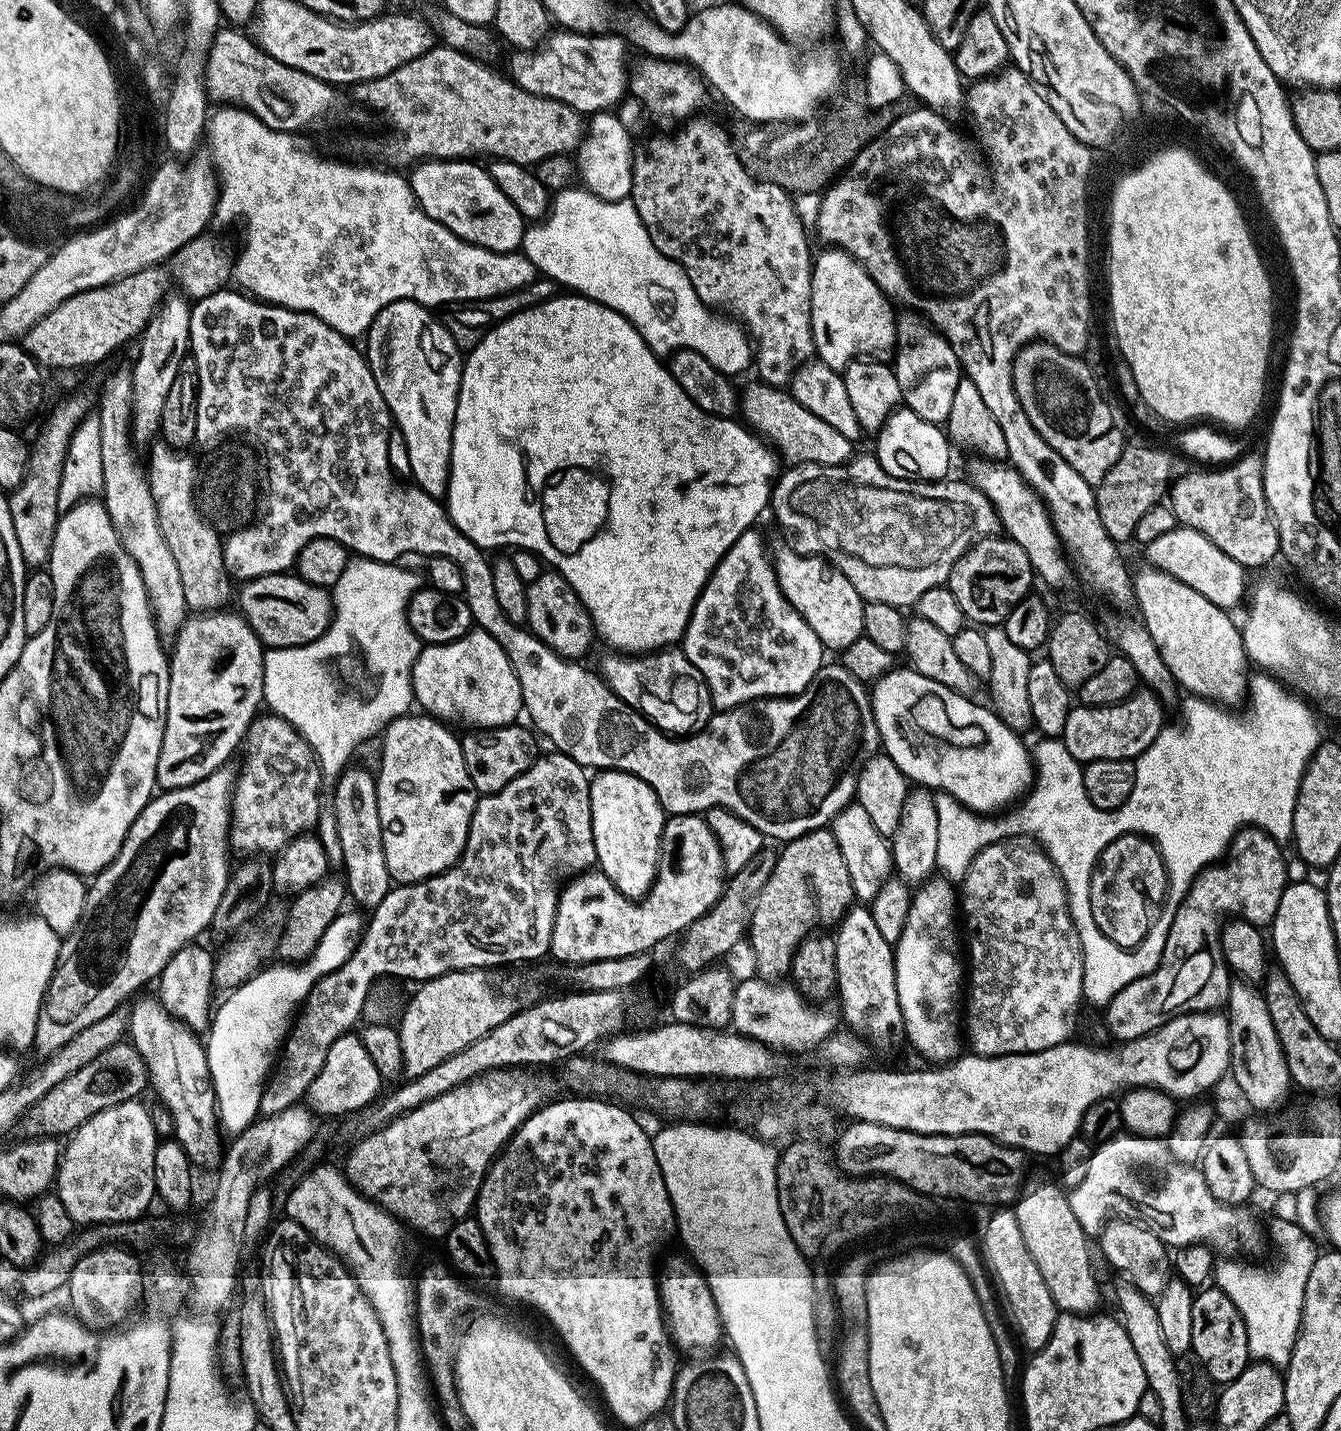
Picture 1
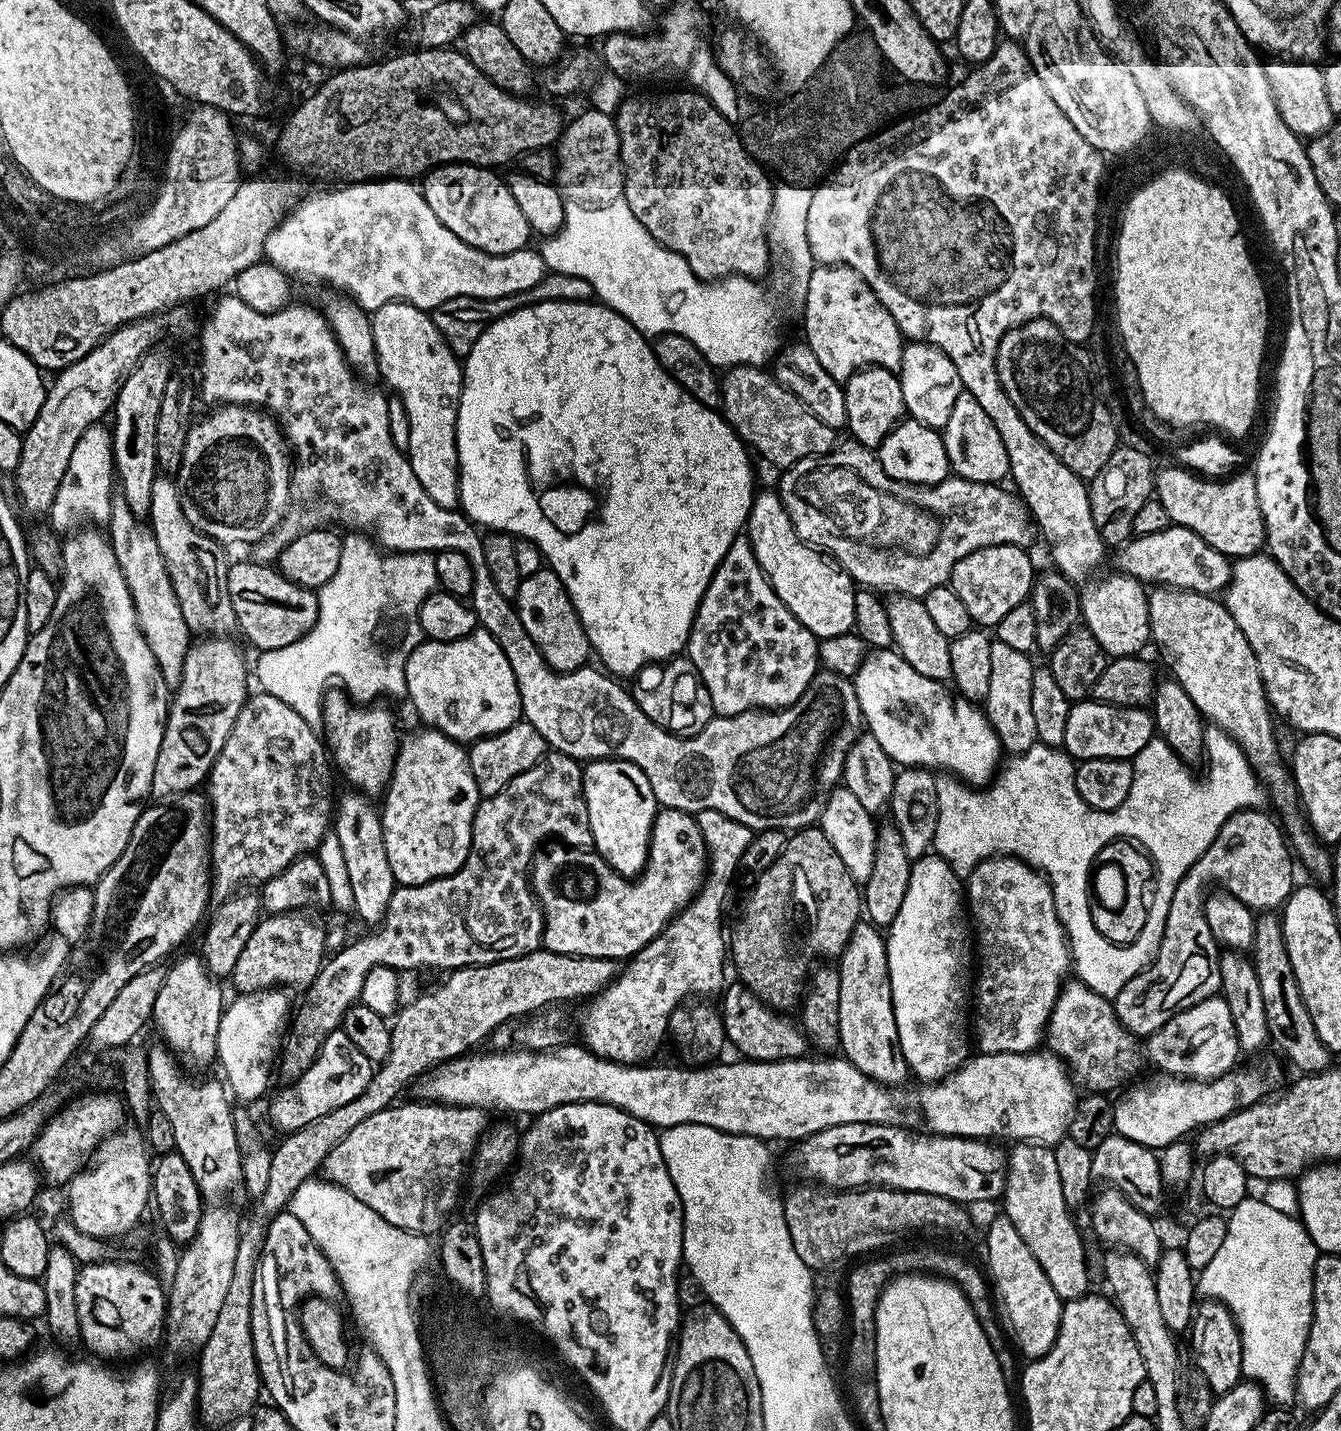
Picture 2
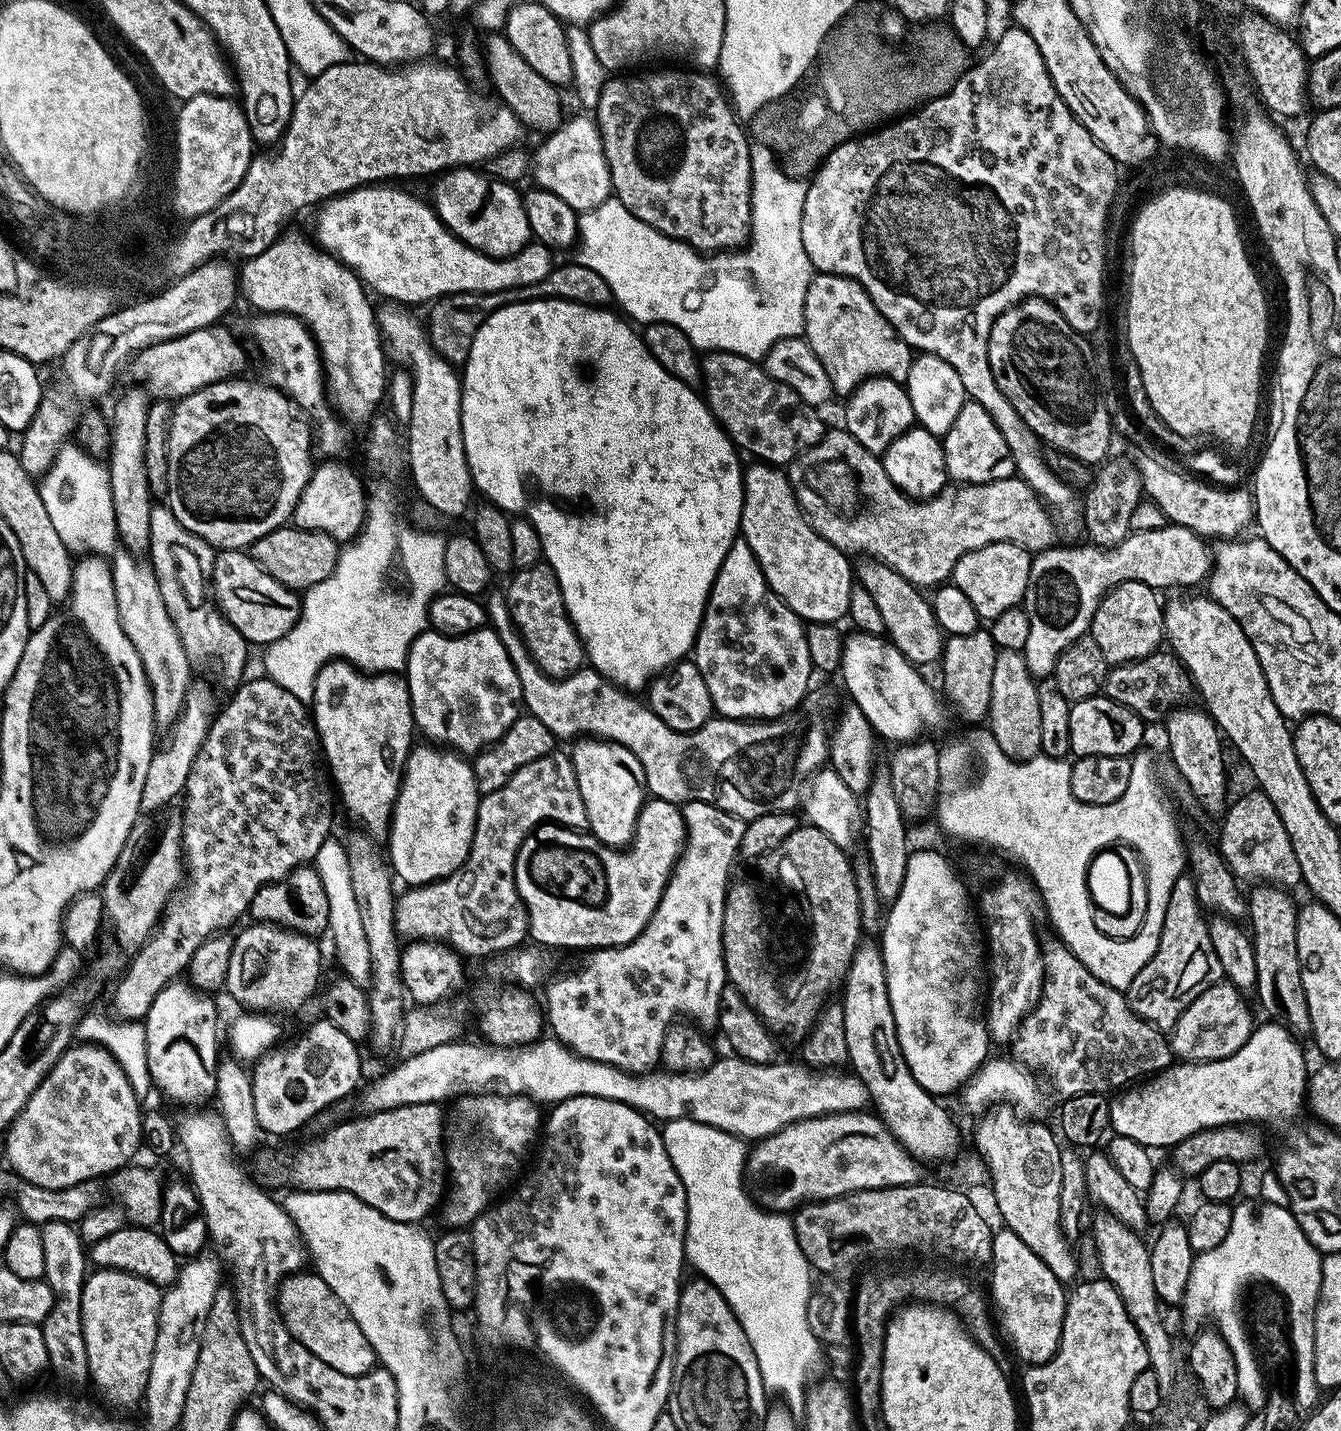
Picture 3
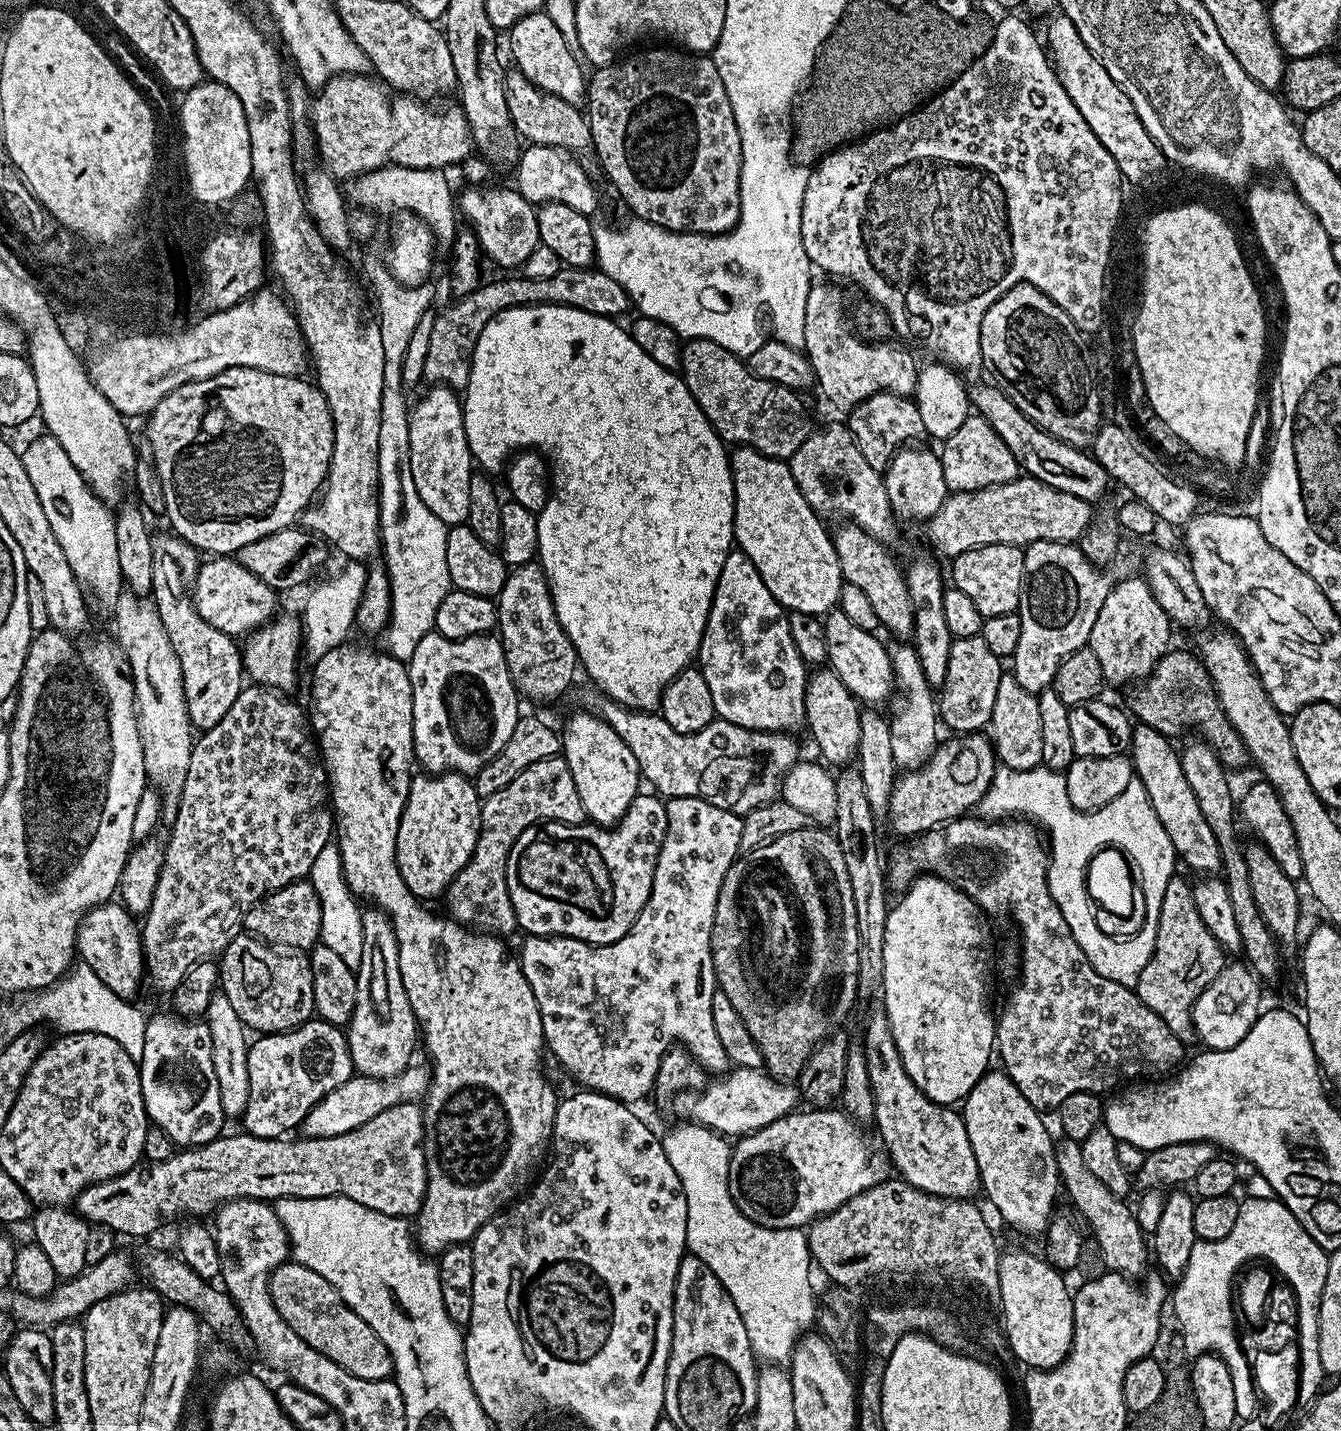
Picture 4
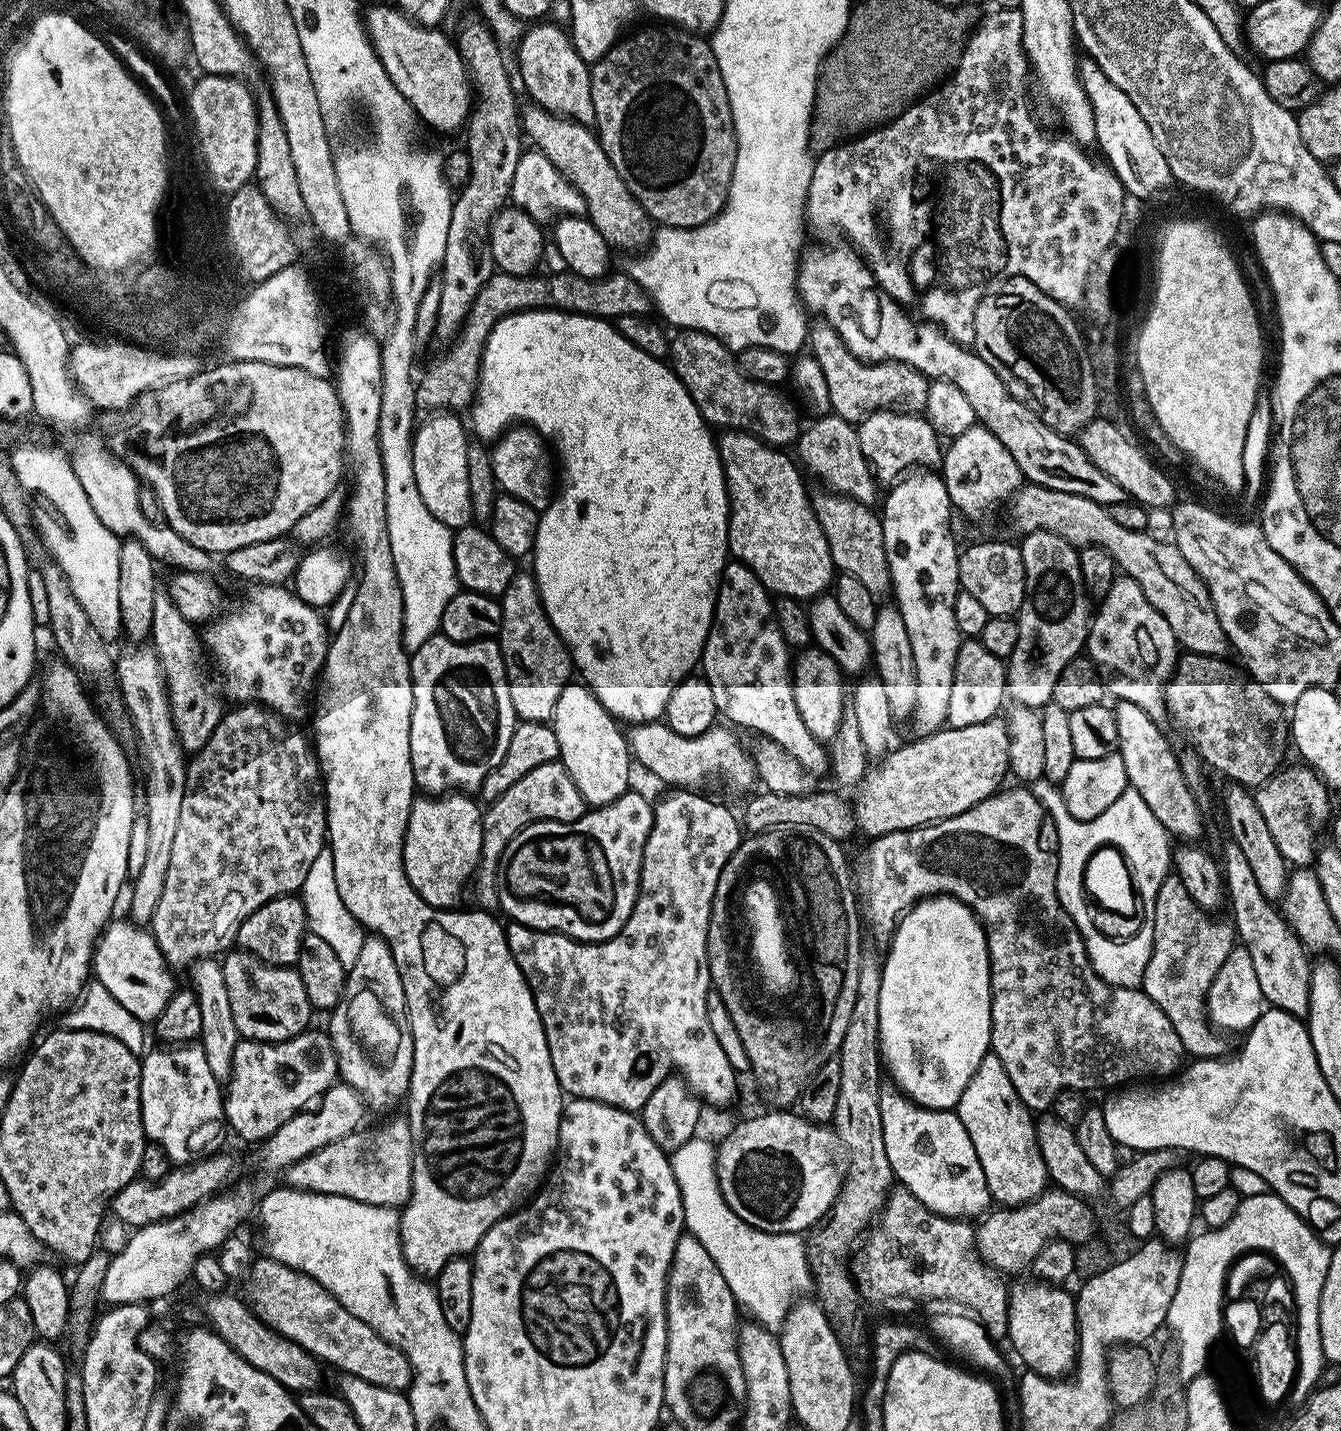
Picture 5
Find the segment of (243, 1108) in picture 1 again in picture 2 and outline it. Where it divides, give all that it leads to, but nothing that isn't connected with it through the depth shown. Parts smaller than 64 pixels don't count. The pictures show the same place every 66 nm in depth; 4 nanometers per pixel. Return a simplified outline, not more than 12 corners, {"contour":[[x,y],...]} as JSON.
{"contour":[[289,993],[240,994],[220,1017],[216,1055],[237,1100],[268,1088]]}

